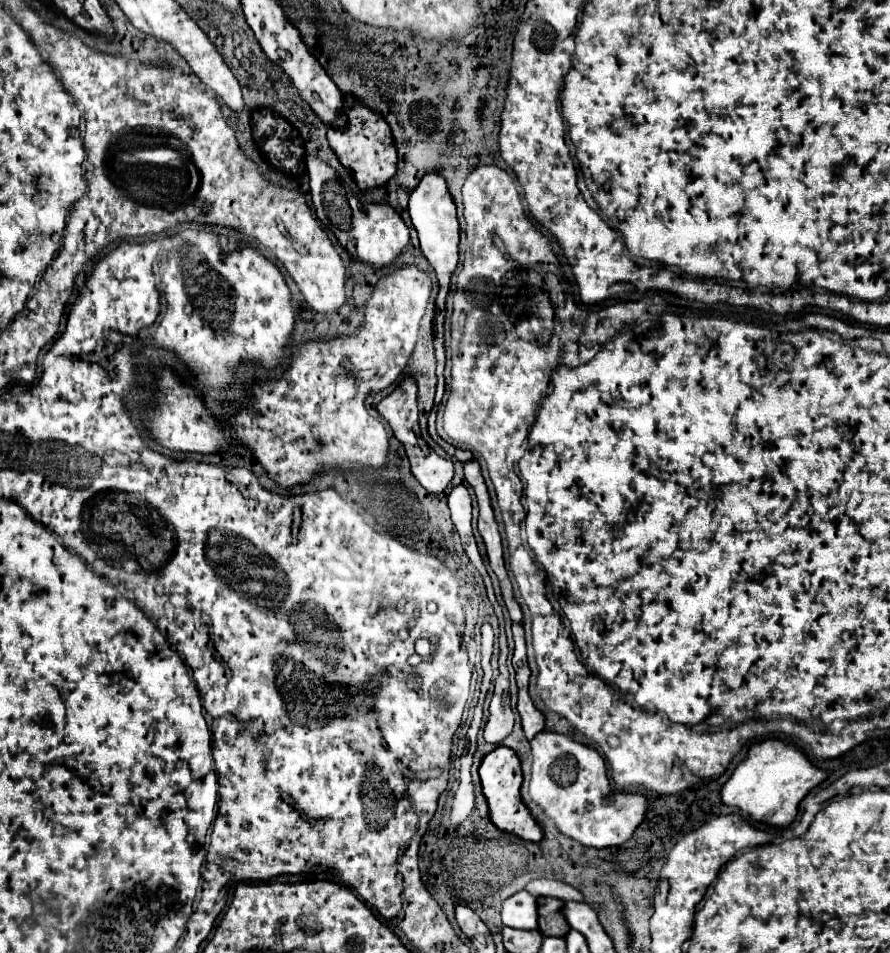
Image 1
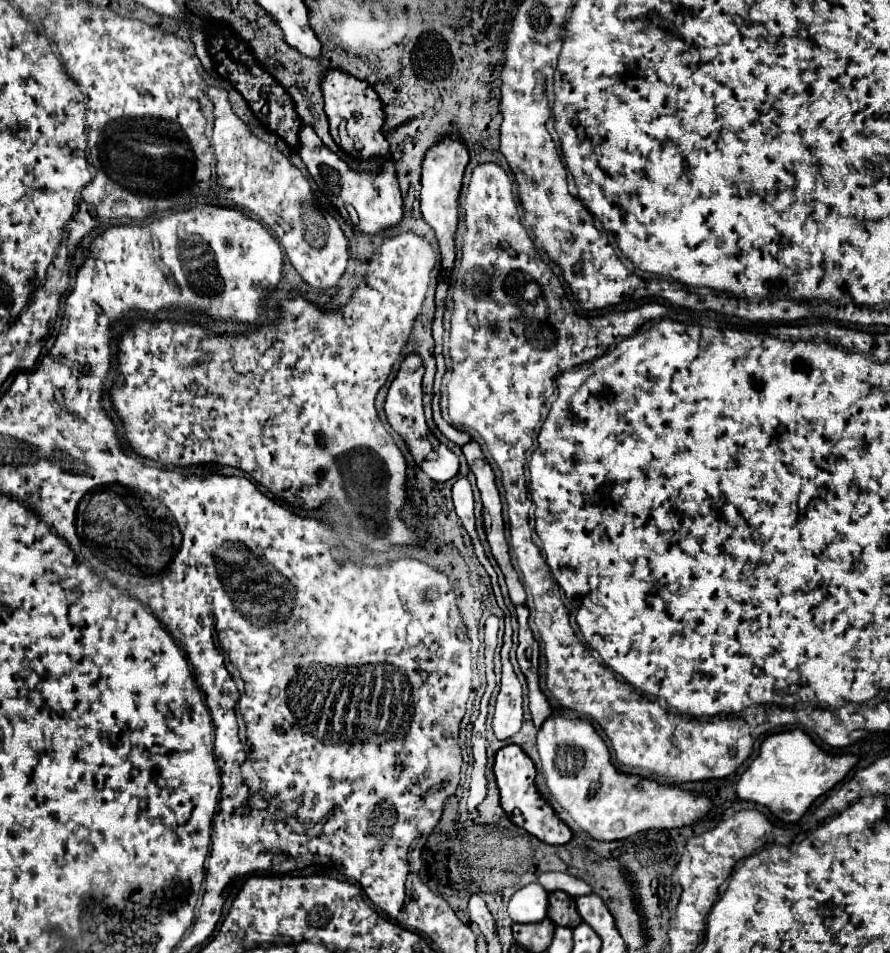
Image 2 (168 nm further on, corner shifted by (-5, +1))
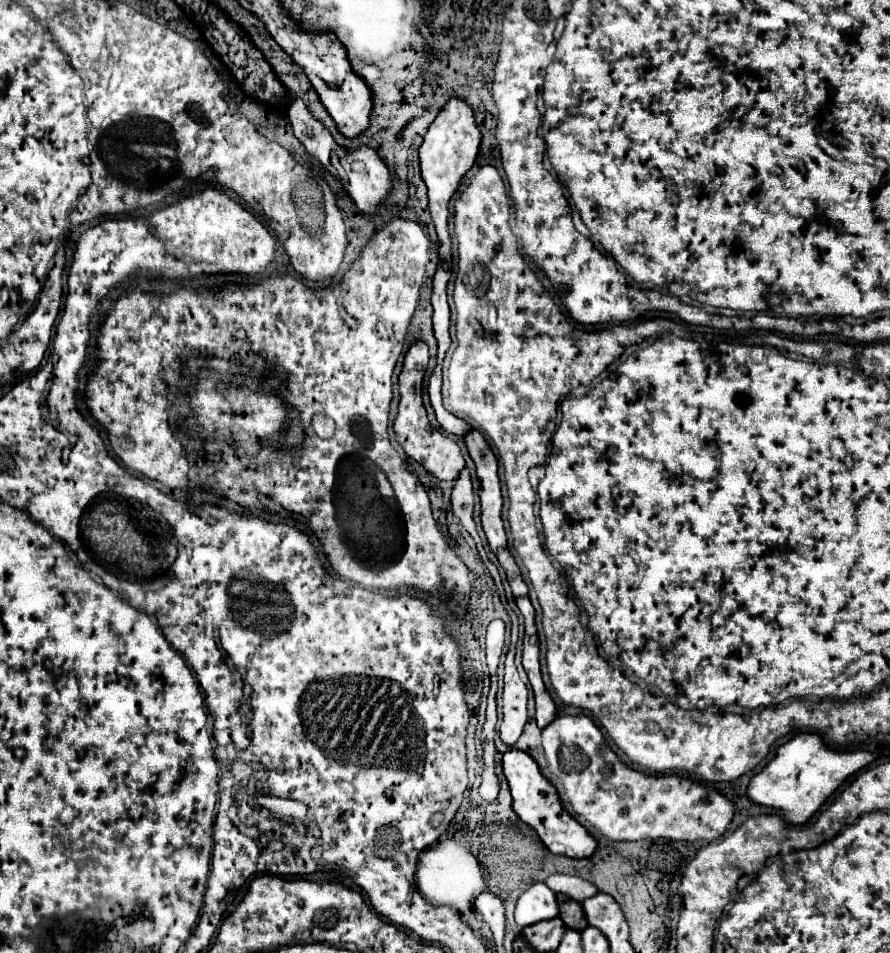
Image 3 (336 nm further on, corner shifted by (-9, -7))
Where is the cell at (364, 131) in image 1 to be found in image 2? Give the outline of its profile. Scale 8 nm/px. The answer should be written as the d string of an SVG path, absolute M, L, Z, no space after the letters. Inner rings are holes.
M330 69L322 75L322 95L324 95L324 111L330 121L330 135L340 145L340 125L346 127L348 137L354 141L354 147L360 149L360 155L364 159L380 155L388 155L388 141L382 135L382 123L384 123L384 111L378 95L366 81L358 81L356 77L350 77L342 69Z

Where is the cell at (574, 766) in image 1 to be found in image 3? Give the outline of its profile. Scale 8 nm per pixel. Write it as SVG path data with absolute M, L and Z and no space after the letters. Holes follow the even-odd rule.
M586 715L556 717L542 731L542 747L548 769L562 781L576 815L594 825L610 841L658 837L676 841L714 841L726 831L734 815L732 803L714 789L676 775L656 777L626 767Z

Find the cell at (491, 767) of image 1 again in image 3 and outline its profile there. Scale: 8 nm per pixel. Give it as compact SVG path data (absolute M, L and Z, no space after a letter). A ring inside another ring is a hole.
M518 749L506 751L502 757L502 767L504 767L504 775L506 775L508 785L510 785L510 793L512 793L512 801L514 801L512 803L514 813L538 833L542 843L554 855L566 855L566 857L582 859L582 857L588 857L594 853L596 841L590 837L590 833L576 819L572 819L568 815L568 811L564 811L554 785L540 773L536 761L528 753L518 751Z

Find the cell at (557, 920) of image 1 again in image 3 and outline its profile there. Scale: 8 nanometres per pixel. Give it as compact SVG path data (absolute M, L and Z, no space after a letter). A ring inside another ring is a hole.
M558 895L556 899L558 899L558 907L560 907L560 919L564 921L564 925L574 931L584 931L588 927L588 923L586 923L582 905L566 895Z

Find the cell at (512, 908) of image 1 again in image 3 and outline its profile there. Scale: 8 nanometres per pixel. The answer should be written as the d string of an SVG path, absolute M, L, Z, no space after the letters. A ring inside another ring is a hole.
M534 883L528 891L524 891L516 903L516 923L520 929L534 925L538 921L548 921L558 915L556 895L544 885Z

